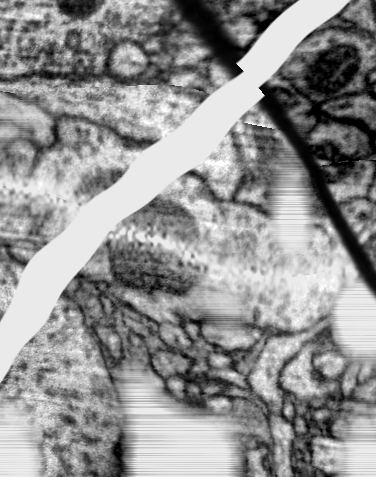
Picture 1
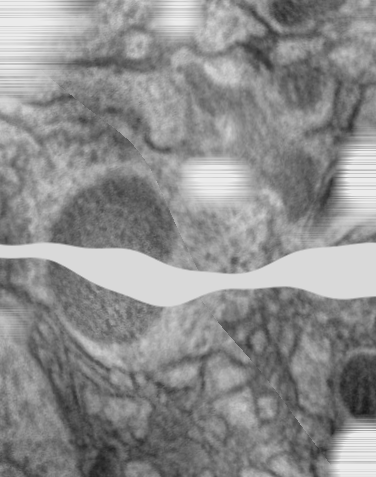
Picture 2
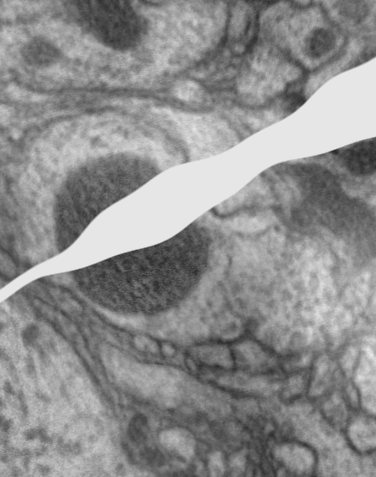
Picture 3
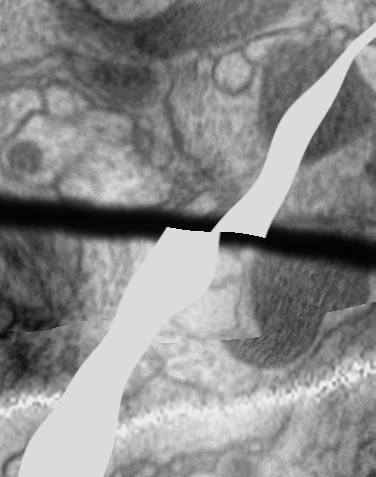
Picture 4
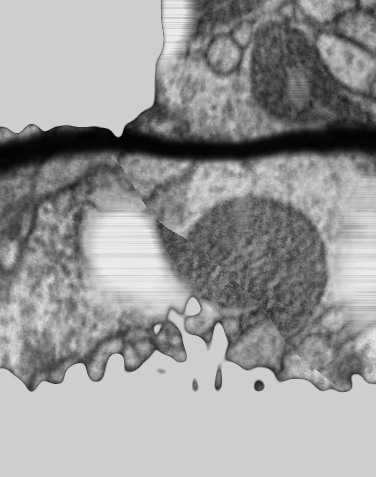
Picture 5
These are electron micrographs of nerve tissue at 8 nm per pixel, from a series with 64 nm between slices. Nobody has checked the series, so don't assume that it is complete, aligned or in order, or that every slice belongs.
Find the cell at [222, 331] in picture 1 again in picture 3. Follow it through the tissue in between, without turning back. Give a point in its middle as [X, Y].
[218, 355]

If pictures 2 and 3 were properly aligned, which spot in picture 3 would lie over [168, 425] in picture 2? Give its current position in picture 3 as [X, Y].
[200, 398]

